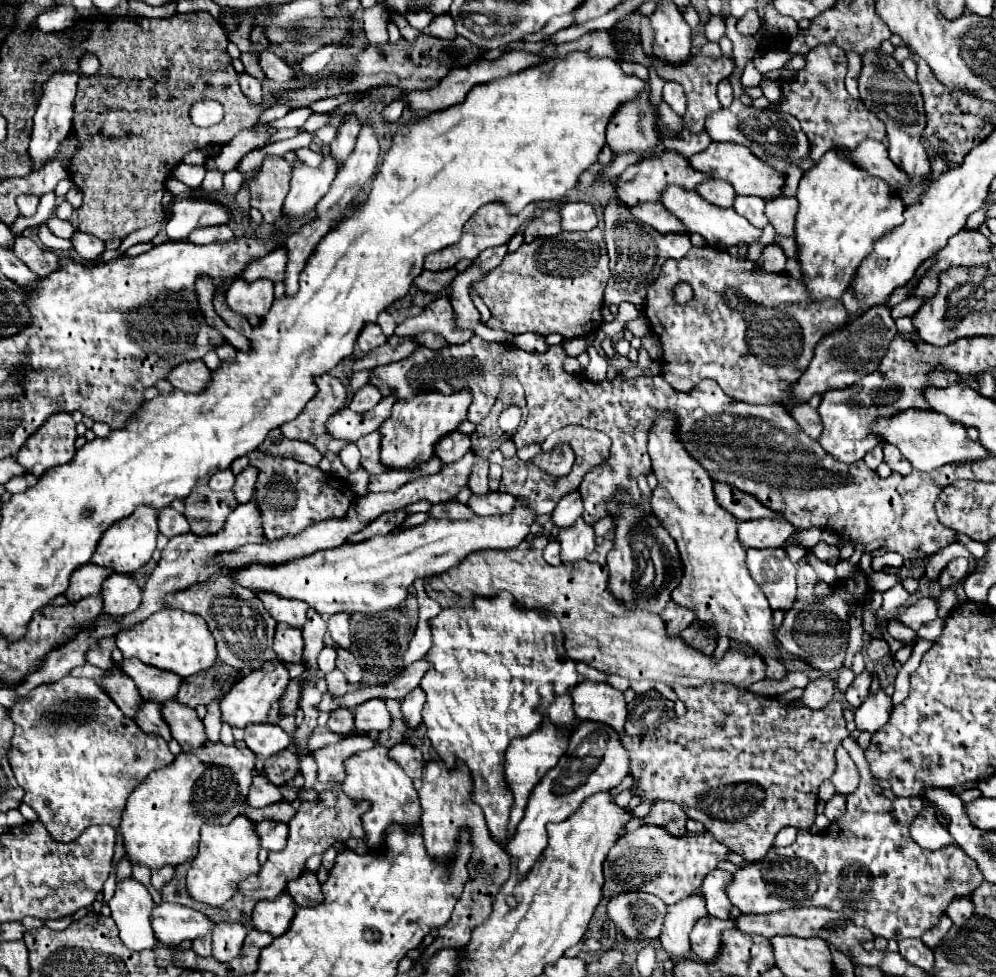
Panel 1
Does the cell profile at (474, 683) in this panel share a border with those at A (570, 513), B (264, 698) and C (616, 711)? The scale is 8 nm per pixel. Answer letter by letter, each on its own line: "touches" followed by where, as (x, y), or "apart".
A: apart
B: apart
C: touches (572, 700)

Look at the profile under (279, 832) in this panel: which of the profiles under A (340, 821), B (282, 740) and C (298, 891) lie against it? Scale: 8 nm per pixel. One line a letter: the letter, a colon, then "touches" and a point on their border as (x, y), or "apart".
A: touches (286, 841)
B: apart
C: apart

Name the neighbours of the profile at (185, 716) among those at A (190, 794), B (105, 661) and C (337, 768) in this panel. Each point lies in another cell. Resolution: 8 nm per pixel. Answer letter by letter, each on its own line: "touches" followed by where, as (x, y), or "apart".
A: touches (197, 749)
B: apart
C: apart

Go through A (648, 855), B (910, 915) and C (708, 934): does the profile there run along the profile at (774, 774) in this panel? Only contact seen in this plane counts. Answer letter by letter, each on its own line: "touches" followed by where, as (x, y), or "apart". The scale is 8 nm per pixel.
A: touches (718, 840)
B: touches (763, 857)
C: apart

